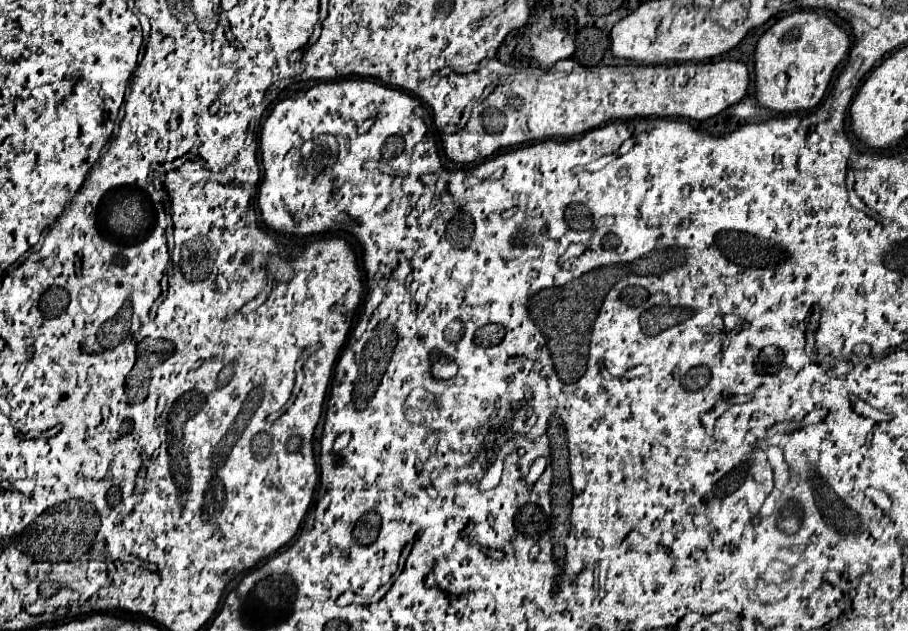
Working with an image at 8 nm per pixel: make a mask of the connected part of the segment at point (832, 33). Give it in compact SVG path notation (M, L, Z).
M793 12L777 20L755 46L755 98L757 104L777 114L813 110L823 100L833 70L851 48L851 38L819 12Z

